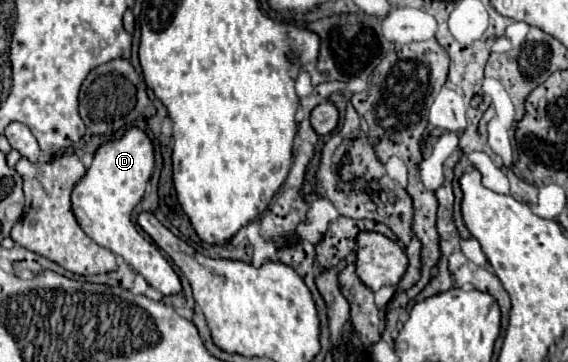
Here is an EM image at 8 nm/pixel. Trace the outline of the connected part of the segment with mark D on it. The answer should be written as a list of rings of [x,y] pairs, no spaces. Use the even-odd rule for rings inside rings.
[[[132,126],[120,138],[104,142],[86,170],[86,174],[76,182],[72,190],[72,210],[80,228],[100,246],[122,256],[146,282],[162,294],[180,292],[180,278],[162,256],[160,248],[144,238],[130,220],[134,206],[142,200],[146,182],[154,168],[154,146],[144,130]]]

